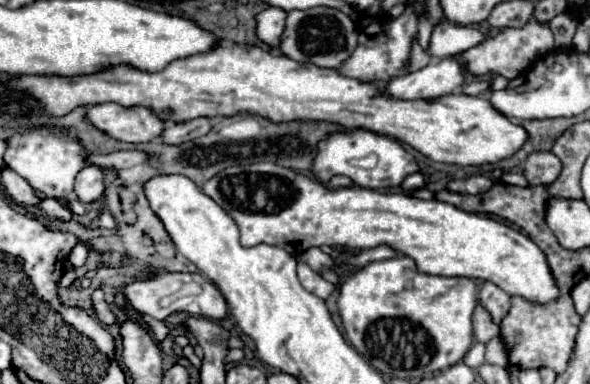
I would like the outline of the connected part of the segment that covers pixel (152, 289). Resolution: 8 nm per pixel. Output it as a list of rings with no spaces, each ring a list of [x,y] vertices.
[[[163,272],[145,282],[131,282],[125,286],[125,296],[131,306],[155,320],[167,320],[175,312],[185,312],[189,316],[201,316],[209,320],[227,318],[227,302],[219,288],[201,274],[181,274],[181,272]]]

